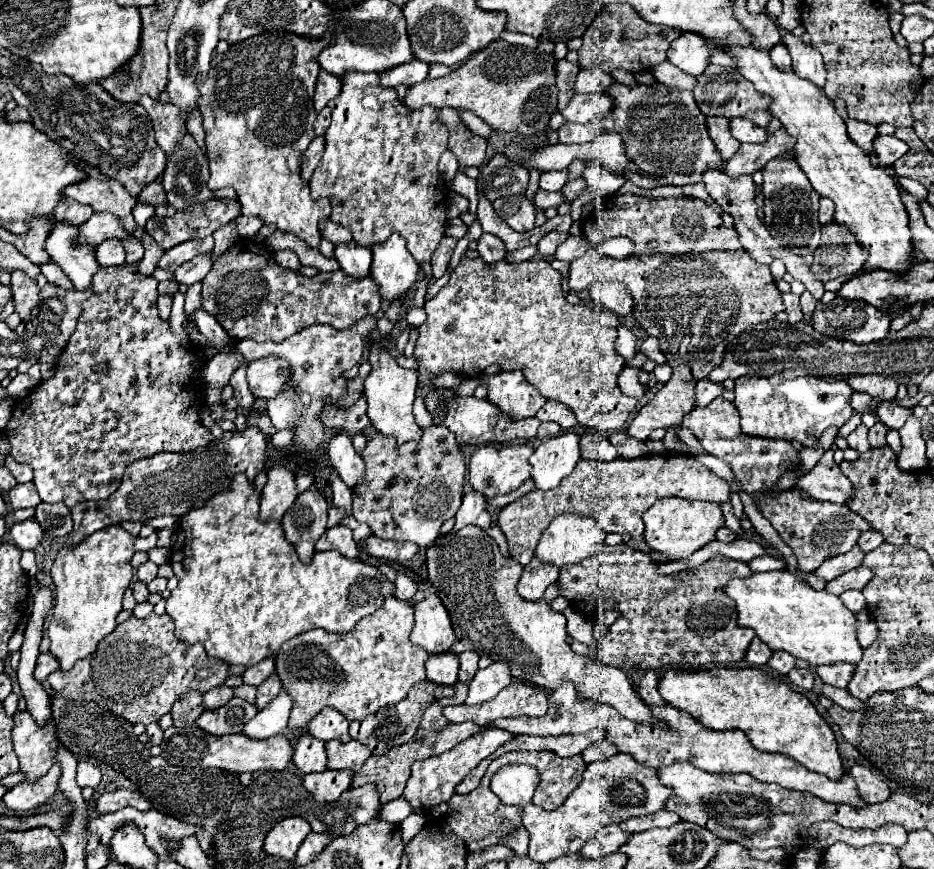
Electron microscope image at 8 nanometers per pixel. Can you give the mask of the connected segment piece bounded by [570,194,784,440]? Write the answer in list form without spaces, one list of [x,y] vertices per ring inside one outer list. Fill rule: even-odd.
[[[622,194],[622,196],[610,196],[606,202],[592,210],[582,224],[584,234],[588,234],[590,250],[597,248],[598,260],[590,260],[596,256],[588,256],[592,252],[586,252],[586,256],[570,262],[570,290],[580,292],[588,290],[592,280],[596,278],[614,278],[626,284],[626,288],[632,292],[634,298],[634,318],[638,324],[652,336],[658,338],[660,350],[666,356],[666,364],[674,370],[672,378],[654,394],[654,398],[638,412],[634,422],[628,428],[628,434],[638,440],[648,440],[650,432],[656,428],[672,428],[678,426],[690,410],[696,406],[696,382],[706,378],[716,366],[722,364],[726,346],[740,336],[742,332],[754,328],[760,322],[772,320],[778,312],[784,312],[782,294],[772,280],[770,268],[754,262],[748,252],[744,252],[742,244],[738,242],[738,232],[734,226],[726,228],[722,224],[720,214],[708,206],[704,200],[698,198],[642,198],[636,194]],[[655,240],[658,248],[654,250],[656,256],[644,256],[648,253],[647,244]],[[612,254],[630,254],[626,260],[614,260]]]

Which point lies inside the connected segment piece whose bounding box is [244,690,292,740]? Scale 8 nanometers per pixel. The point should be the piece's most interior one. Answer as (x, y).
(272, 720)

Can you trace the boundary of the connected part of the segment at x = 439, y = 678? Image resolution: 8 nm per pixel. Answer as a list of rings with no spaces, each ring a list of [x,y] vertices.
[[[452,652],[428,656],[426,660],[426,674],[430,682],[444,684],[444,686],[454,686],[458,682],[458,656]]]

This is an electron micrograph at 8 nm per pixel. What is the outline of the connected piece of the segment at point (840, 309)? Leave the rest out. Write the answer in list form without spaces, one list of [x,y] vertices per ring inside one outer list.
[[[836,298],[830,304],[820,302],[812,316],[812,326],[822,336],[834,336],[840,340],[850,340],[854,344],[870,344],[876,340],[882,340],[890,330],[892,314],[880,312],[878,308],[864,304],[862,300],[848,300],[848,298]]]

